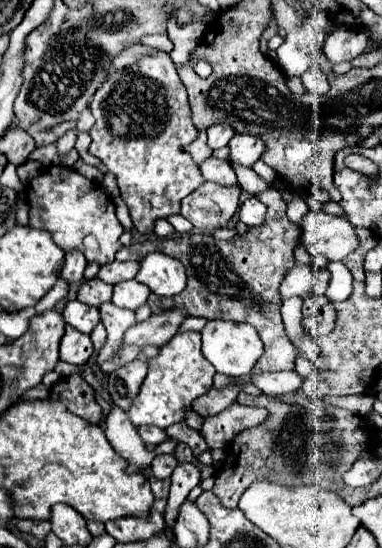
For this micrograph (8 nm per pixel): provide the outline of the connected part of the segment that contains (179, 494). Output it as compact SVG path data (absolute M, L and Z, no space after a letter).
M180 462L176 470L172 472L172 486L170 486L170 498L168 498L168 506L166 506L166 524L172 526L176 516L178 516L178 508L180 504L186 500L186 496L190 494L190 490L194 486L200 484L200 471L191 462Z

